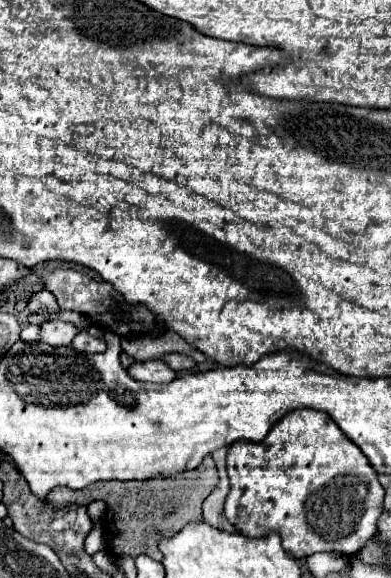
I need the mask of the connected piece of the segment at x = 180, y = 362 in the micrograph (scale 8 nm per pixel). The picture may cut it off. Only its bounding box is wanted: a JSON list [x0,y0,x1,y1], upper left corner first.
[163,353,195,371]

